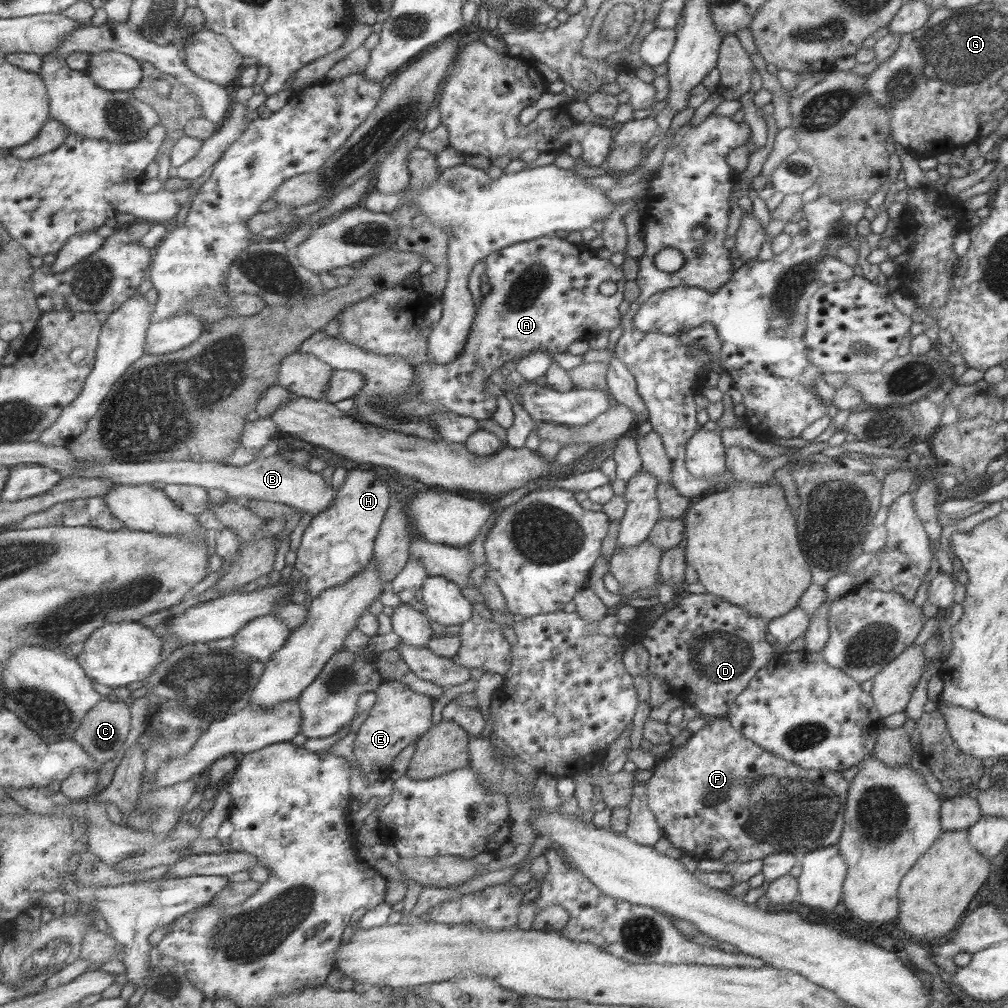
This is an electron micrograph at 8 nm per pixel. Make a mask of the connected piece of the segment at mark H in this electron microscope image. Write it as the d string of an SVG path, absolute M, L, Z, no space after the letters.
M354 468L328 510L317 515L303 535L296 567L308 577L313 599L330 588L342 586L370 566L377 555L377 538L393 503L390 486L376 474Z

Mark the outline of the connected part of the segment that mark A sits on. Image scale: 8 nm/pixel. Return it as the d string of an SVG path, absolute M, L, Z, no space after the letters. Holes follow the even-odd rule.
M564 234L542 236L540 239L514 244L494 252L494 255L487 259L487 274L492 291L480 306L466 352L450 365L427 365L418 368L418 379L412 392L412 396L418 395L426 403L436 403L440 407L448 408L448 412L474 417L481 421L494 418L494 414L498 412L498 400L494 394L488 392L486 379L498 368L501 370L506 362L514 360L515 355L532 351L566 353L577 340L590 341L600 333L600 330L615 330L620 324L618 306L624 300L626 284L620 266L594 256L587 246L566 240ZM606 281L612 281L618 286L613 295L606 296L600 293L598 288Z

